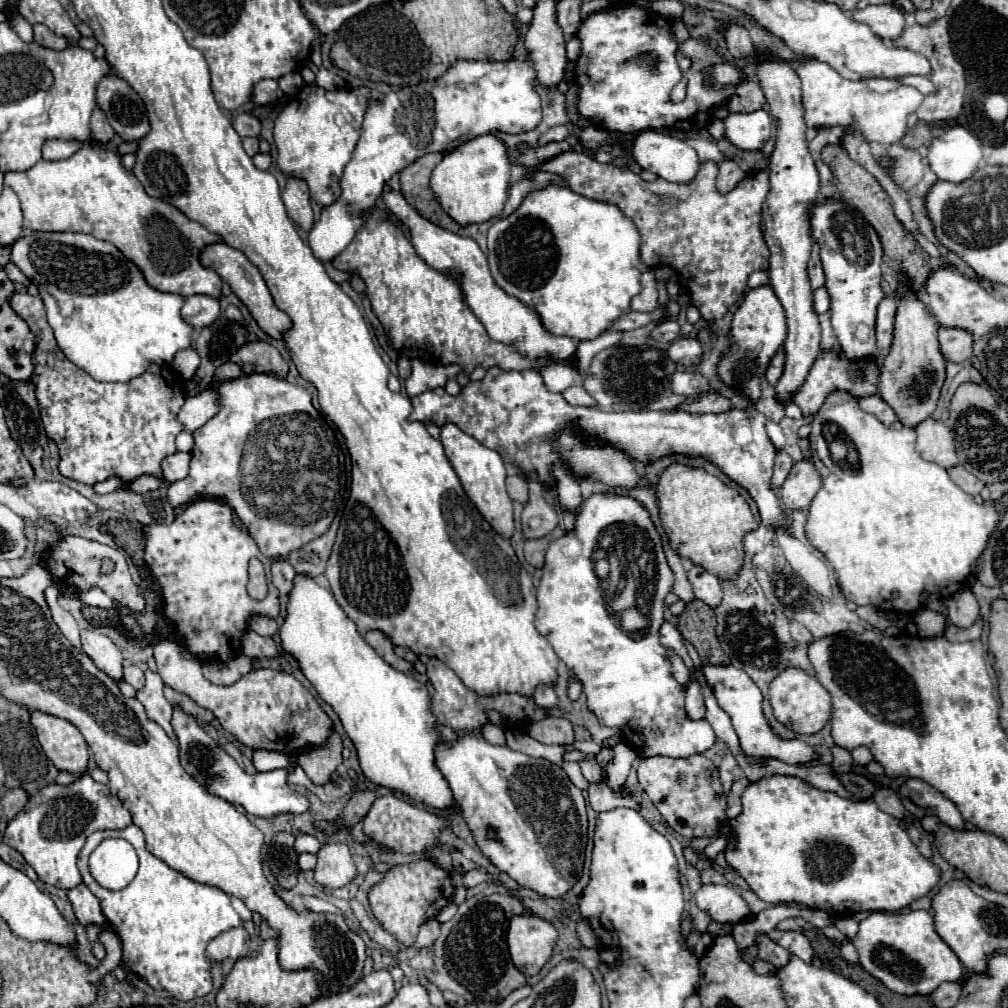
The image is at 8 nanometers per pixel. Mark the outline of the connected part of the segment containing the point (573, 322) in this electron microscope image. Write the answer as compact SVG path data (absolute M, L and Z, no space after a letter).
M546 185L544 189L536 189L532 193L526 195L526 199L522 201L522 205L506 219L498 219L492 223L492 227L488 229L488 263L490 263L490 271L494 281L508 293L518 297L520 301L524 301L526 305L534 307L536 313L540 315L544 327L552 333L552 335L566 335L572 339L594 339L600 333L604 333L610 323L614 319L618 319L628 307L630 307L630 299L640 291L640 275L642 275L642 261L640 261L640 233L636 229L636 225L632 223L632 219L624 217L624 213L614 205L614 203L604 203L604 201L596 201L596 199L588 199L580 193L574 193L568 185Z

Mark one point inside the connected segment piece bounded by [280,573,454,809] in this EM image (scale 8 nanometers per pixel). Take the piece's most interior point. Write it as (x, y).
(387, 715)

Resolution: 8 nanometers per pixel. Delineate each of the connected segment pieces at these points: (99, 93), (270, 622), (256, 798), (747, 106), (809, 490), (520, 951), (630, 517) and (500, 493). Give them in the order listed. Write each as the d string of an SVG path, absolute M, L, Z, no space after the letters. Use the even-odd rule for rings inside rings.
M106 75L96 87L96 101L112 129L124 141L140 141L150 131L150 119L142 99L118 75Z
M256 615L256 617L250 619L250 629L256 631L256 633L260 633L260 635L274 635L276 629L278 629L278 625L276 625L274 619L268 619L264 615Z
M174 705L172 707L172 729L174 729L174 735L176 735L176 741L178 741L178 755L180 755L180 765L182 769L194 777L194 781L198 781L210 795L214 797L222 797L226 799L228 803L232 805L240 805L246 809L246 813L254 815L254 817L262 817L262 819L270 819L270 817L276 817L276 815L284 815L284 813L304 813L308 809L308 799L302 797L300 793L292 791L288 787L287 772L282 769L276 769L276 771L268 771L268 773L246 773L206 731L204 727L188 713L182 711L180 705Z
M756 81L742 83L728 101L730 113L752 113L752 111L764 109L764 107L766 107L766 99Z
M810 461L794 463L790 475L780 489L780 503L790 511L806 511L818 493L822 481Z
M516 915L508 927L508 949L512 963L526 975L538 975L550 961L554 945L558 943L558 929L530 915Z
M596 493L588 497L576 517L572 531L554 539L546 549L544 575L538 585L538 613L536 629L552 645L560 661L572 671L582 685L588 709L598 717L600 725L628 731L634 739L632 745L640 757L666 755L666 757L690 757L704 753L716 741L716 735L708 721L692 721L684 711L684 699L688 685L680 685L670 673L668 649L658 641L658 629L664 621L664 597L670 593L674 573L664 557L662 539L650 519L648 509L630 495ZM592 559L608 561L608 575L602 579L596 573ZM624 609L638 609L648 621L642 631L624 631L620 615Z
M444 425L442 433L440 433L440 443L444 445L446 457L452 463L456 475L460 477L460 483L466 491L466 495L470 497L470 501L476 505L476 509L482 513L482 517L492 525L492 529L496 533L500 533L504 539L510 539L516 531L514 527L514 513L512 513L512 501L506 493L506 469L504 469L504 461L502 457L484 447L482 443L478 443L474 437L466 435L464 431L460 431L456 425Z

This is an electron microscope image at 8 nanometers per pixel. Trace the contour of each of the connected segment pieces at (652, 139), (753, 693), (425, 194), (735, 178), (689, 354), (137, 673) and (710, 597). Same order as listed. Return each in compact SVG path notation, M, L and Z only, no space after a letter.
M642 131L632 143L632 155L646 171L670 183L690 183L700 171L700 159L682 139L660 131Z
M702 665L702 673L708 681L708 685L712 687L716 699L718 699L718 705L728 713L728 717L732 719L732 725L734 725L734 731L740 739L740 749L744 755L748 757L756 757L756 759L778 759L778 761L784 761L784 763L808 763L808 761L814 761L818 759L818 751L808 745L806 741L802 739L782 739L772 727L770 723L766 721L764 717L764 711L762 711L762 693L760 689L756 687L756 683L748 677L746 671L742 669L736 669L734 665Z
M428 153L428 155L416 159L416 163L408 165L400 173L400 191L402 191L404 199L422 217L436 223L438 227L444 227L444 229L448 229L452 233L462 235L464 229L442 211L440 203L436 201L436 197L434 197L434 193L430 189L430 173L440 161L442 161L440 153Z
M730 159L722 161L718 177L716 177L716 189L718 189L718 193L722 193L722 195L730 193L744 177L746 177L746 173L734 161L730 161Z
M682 337L682 339L676 339L670 343L670 349L668 349L668 357L674 361L674 363L680 363L684 367L692 367L692 365L698 365L700 359L702 359L702 345L692 339L692 337Z
M124 665L124 679L134 689L142 689L144 687L144 671L138 665Z
M694 565L688 571L688 579L694 587L696 599L702 599L710 607L718 607L722 603L722 585L716 575L710 575L706 569Z

